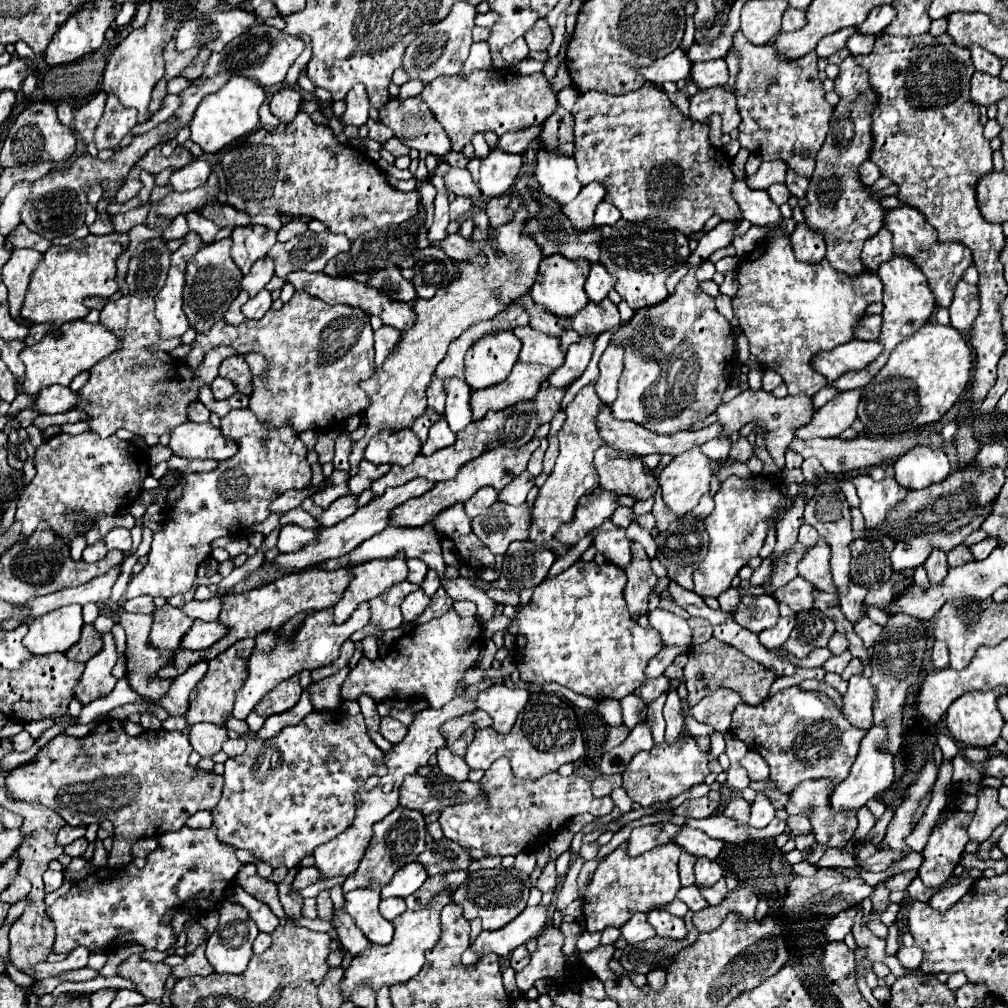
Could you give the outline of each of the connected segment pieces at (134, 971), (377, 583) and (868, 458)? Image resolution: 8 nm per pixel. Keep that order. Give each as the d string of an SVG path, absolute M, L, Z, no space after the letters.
M134 954L120 964L118 976L132 980L142 996L158 1002L164 994L164 982L170 976L170 970L172 968L166 964L146 962L138 954Z
M394 556L390 560L372 560L352 568L352 582L344 590L344 596L334 606L334 622L344 624L358 604L382 596L388 588L406 580L408 566L404 556Z
M896 434L890 438L868 438L868 436L858 436L852 440L842 440L842 438L812 438L812 440L800 440L794 438L790 442L790 448L796 450L798 454L802 454L804 458L808 456L816 456L822 466L828 472L852 472L852 470L860 470L860 468L868 468L868 466L878 466L886 460L896 460L898 454L906 454L910 448L914 446L930 446L930 448L942 448L952 464L952 470L956 470L956 444L954 440L944 440L942 434L920 434L920 436L906 436L906 434Z

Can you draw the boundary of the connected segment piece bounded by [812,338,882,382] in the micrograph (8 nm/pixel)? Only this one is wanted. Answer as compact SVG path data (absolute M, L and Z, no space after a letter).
M850 340L842 346L836 346L830 352L820 352L812 358L812 366L816 372L824 374L828 382L834 382L838 376L862 370L870 362L874 362L882 352L880 342L866 342L866 340Z

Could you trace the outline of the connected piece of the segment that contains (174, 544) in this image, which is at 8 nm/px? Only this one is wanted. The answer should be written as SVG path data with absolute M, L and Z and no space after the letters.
M246 408L246 410L232 410L228 416L222 418L220 430L224 436L236 442L238 452L230 460L218 464L216 470L210 472L192 472L184 474L166 494L168 514L162 524L162 530L154 532L152 550L148 554L148 562L140 574L130 578L126 598L136 598L142 594L148 596L164 596L172 598L178 592L188 592L196 580L198 566L210 556L210 544L220 536L242 536L254 524L264 522L270 516L270 504L286 490L292 488L306 488L310 484L310 464L306 460L306 446L300 442L298 436L292 434L292 428L284 426L278 430L268 430L260 420Z

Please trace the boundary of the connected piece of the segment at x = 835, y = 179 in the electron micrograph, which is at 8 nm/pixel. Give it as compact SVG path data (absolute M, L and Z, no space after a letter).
M852 54L840 64L836 92L840 96L840 102L834 108L826 142L816 154L816 170L806 192L808 204L802 208L802 212L806 224L824 236L828 262L840 272L862 274L868 270L860 260L862 246L882 228L888 208L882 206L884 196L878 196L878 192L870 190L858 174L858 166L868 160L872 152L870 116L872 108L876 108L878 96L868 84L868 72L864 72L860 64L856 64L856 58Z

